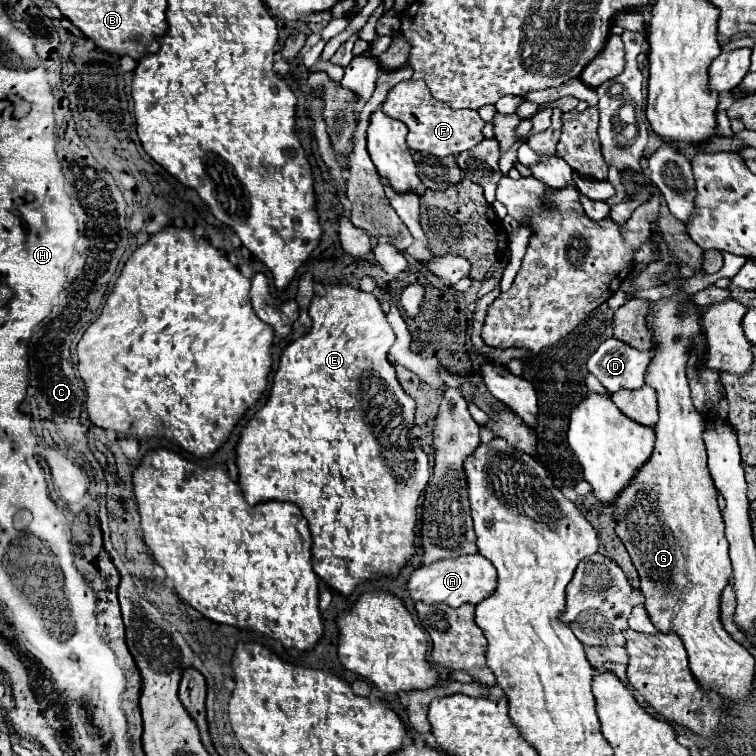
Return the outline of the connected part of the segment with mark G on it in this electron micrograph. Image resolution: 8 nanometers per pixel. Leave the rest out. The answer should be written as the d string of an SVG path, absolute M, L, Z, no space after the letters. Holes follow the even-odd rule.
M677 292L671 298L663 298L655 302L649 316L649 330L655 342L655 358L649 364L645 382L657 390L659 398L659 422L655 426L657 442L653 456L645 462L641 472L633 478L633 482L621 492L615 502L617 512L617 536L625 544L633 566L639 572L641 592L647 600L645 610L653 622L653 626L661 632L675 632L687 650L689 670L699 680L703 690L717 692L727 706L733 706L751 696L753 678L755 678L755 660L753 656L737 644L725 630L719 618L719 598L723 588L731 576L731 560L729 560L729 542L725 540L725 524L721 510L717 506L717 490L713 478L707 470L707 452L703 444L705 420L693 408L689 382L685 376L685 362L689 358L689 344L697 344L705 348L705 336L701 330L699 310L691 304L691 300ZM687 306L685 316L677 316L677 308Z

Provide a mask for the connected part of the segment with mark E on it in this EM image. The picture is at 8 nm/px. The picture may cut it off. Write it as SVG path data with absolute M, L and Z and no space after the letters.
M325 286L325 296L323 298L313 298L309 306L309 314L313 318L311 330L289 344L281 356L279 368L273 378L273 386L269 392L269 400L265 406L255 414L255 418L243 428L239 444L237 444L237 468L239 468L239 486L243 490L245 500L255 506L261 502L277 500L277 502L293 502L295 506L301 508L301 514L305 516L311 538L313 538L313 570L315 574L337 594L341 596L351 596L353 590L359 584L365 584L375 578L397 578L401 568L407 566L407 562L415 556L415 526L417 526L417 502L421 492L425 490L429 482L429 462L427 454L421 450L417 438L413 436L413 426L415 426L415 400L405 394L401 388L395 368L387 360L387 350L395 342L395 332L389 326L377 298L373 294L361 292L359 288L353 286Z

